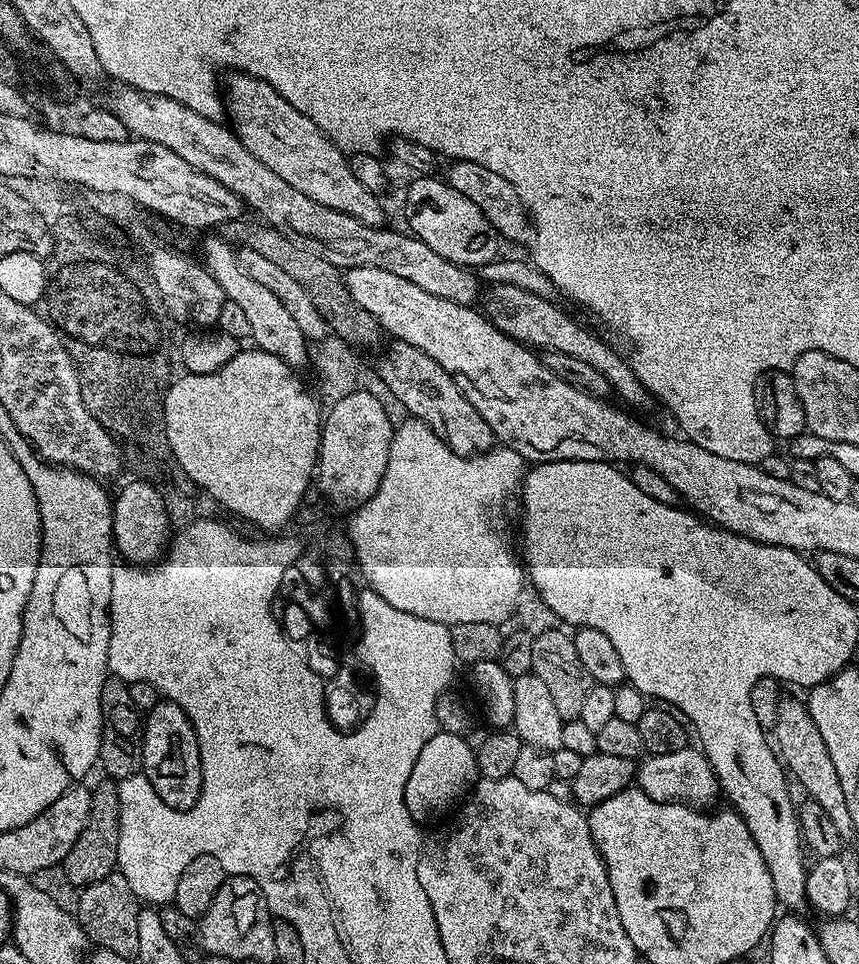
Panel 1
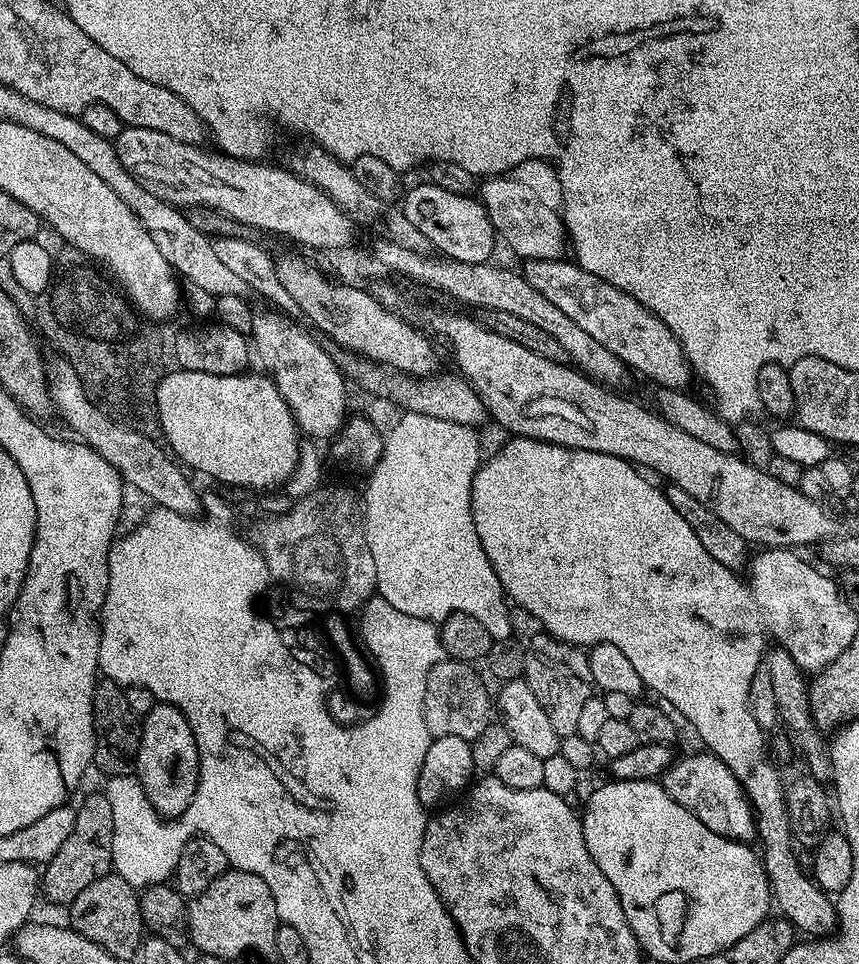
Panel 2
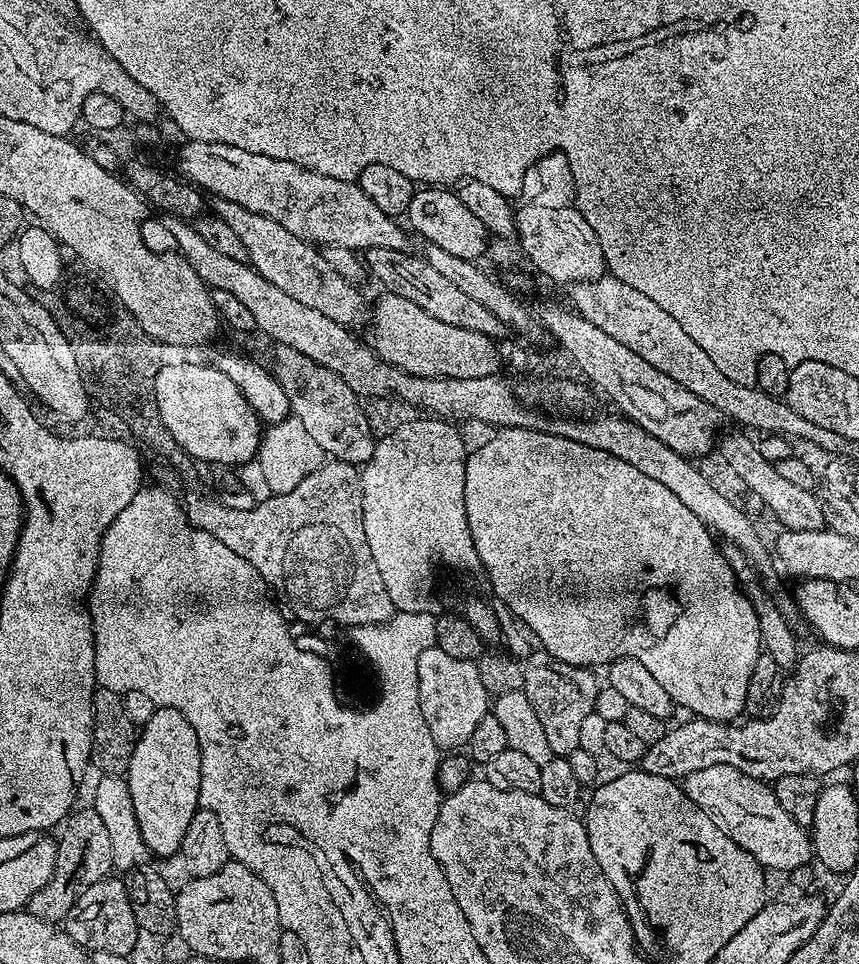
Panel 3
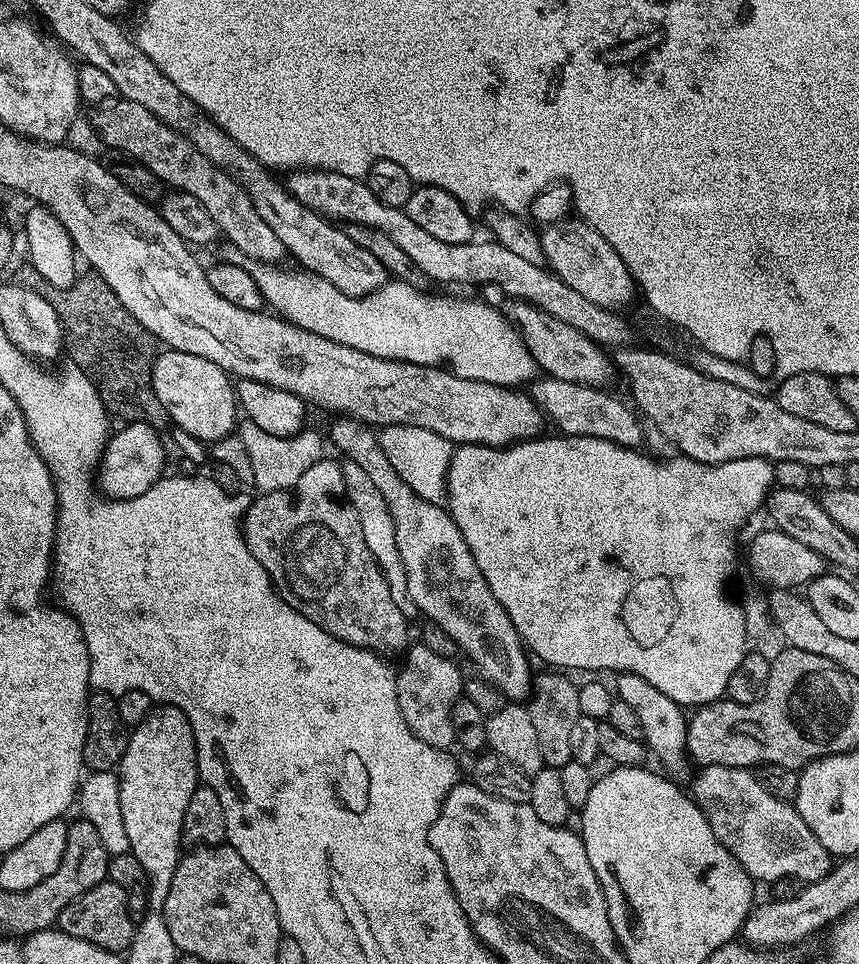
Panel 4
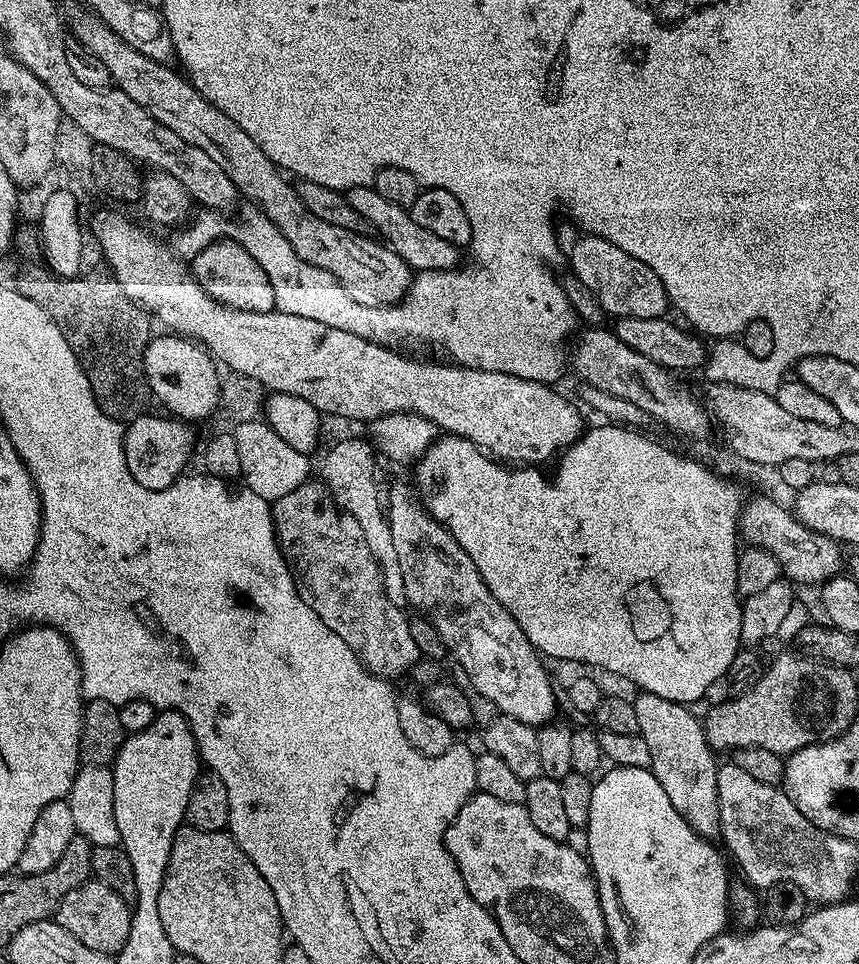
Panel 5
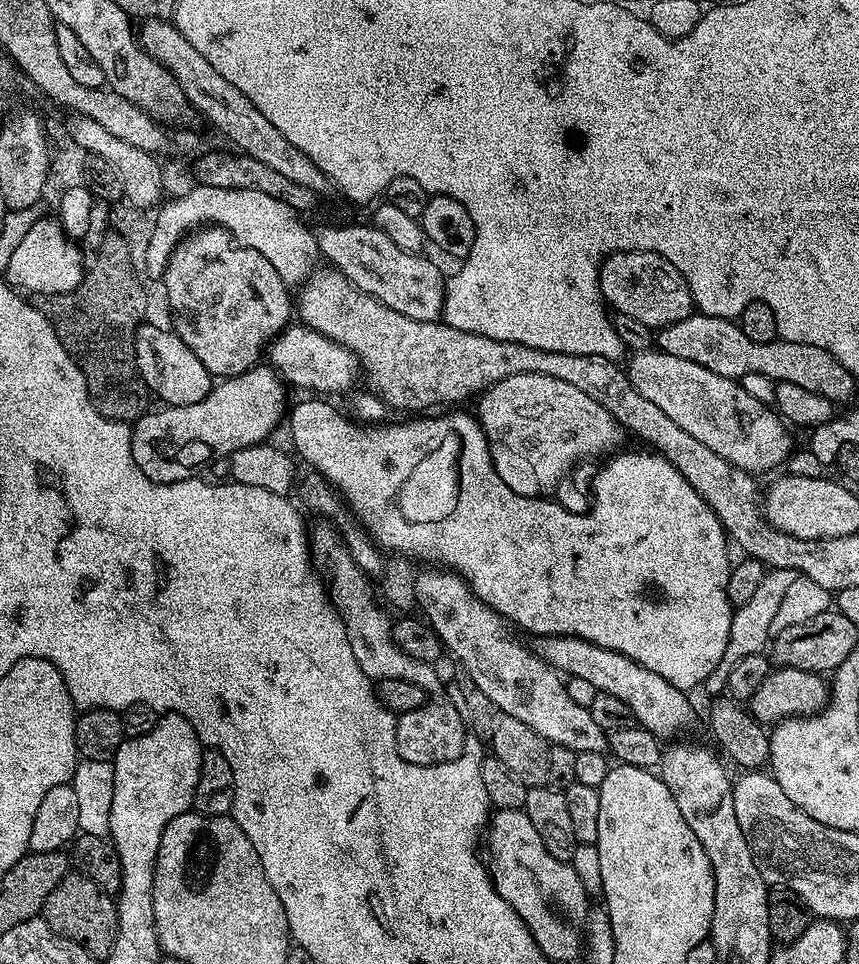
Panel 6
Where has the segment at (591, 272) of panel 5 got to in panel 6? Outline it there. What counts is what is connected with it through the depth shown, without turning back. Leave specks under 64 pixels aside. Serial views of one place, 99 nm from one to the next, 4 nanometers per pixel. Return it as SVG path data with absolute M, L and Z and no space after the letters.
M623 251L606 257L600 265L600 294L613 313L630 315L653 330L682 322L694 312L686 278L657 252Z

